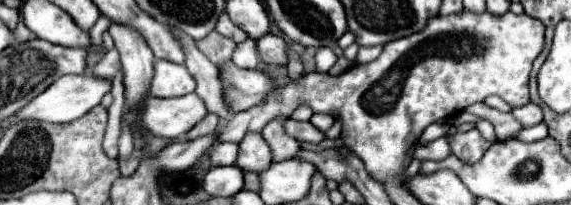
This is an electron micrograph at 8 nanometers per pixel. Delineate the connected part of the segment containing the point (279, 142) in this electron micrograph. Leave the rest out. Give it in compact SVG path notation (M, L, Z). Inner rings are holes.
M275 117L273 121L269 121L269 125L265 125L262 130L262 136L267 145L273 149L273 161L281 161L281 159L293 159L297 155L299 141L295 141L293 137L289 137L283 129L283 121L287 117Z

